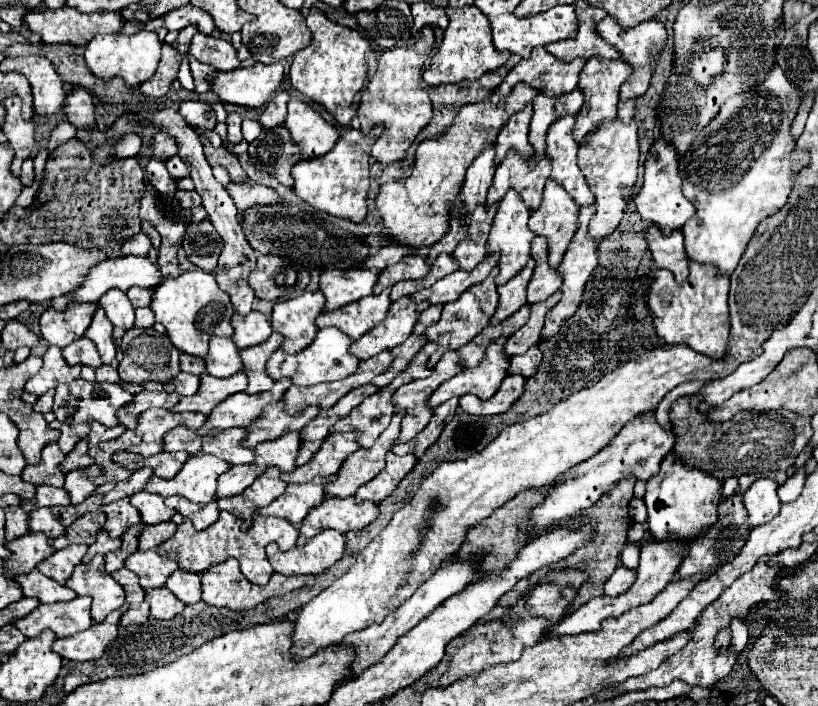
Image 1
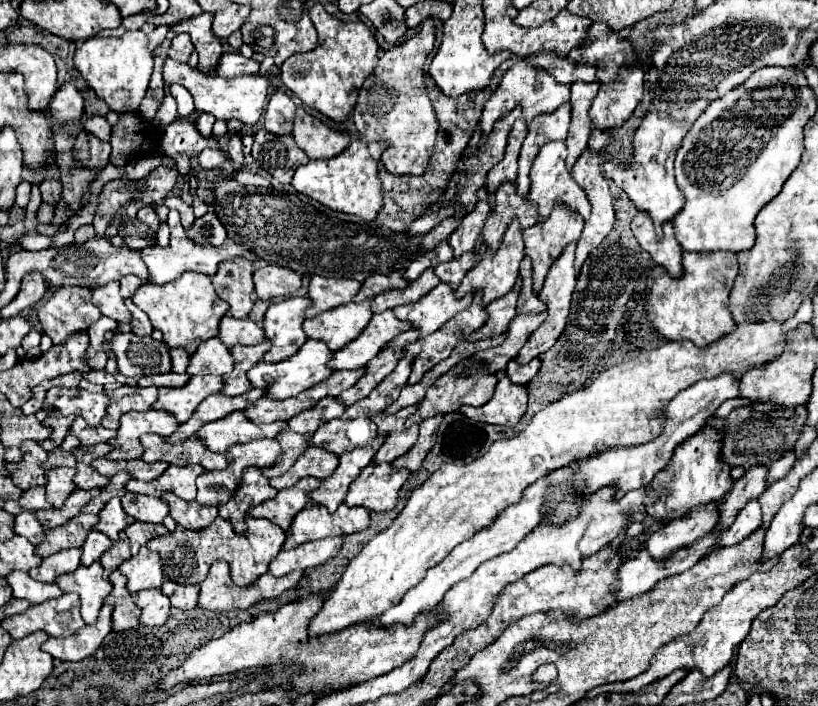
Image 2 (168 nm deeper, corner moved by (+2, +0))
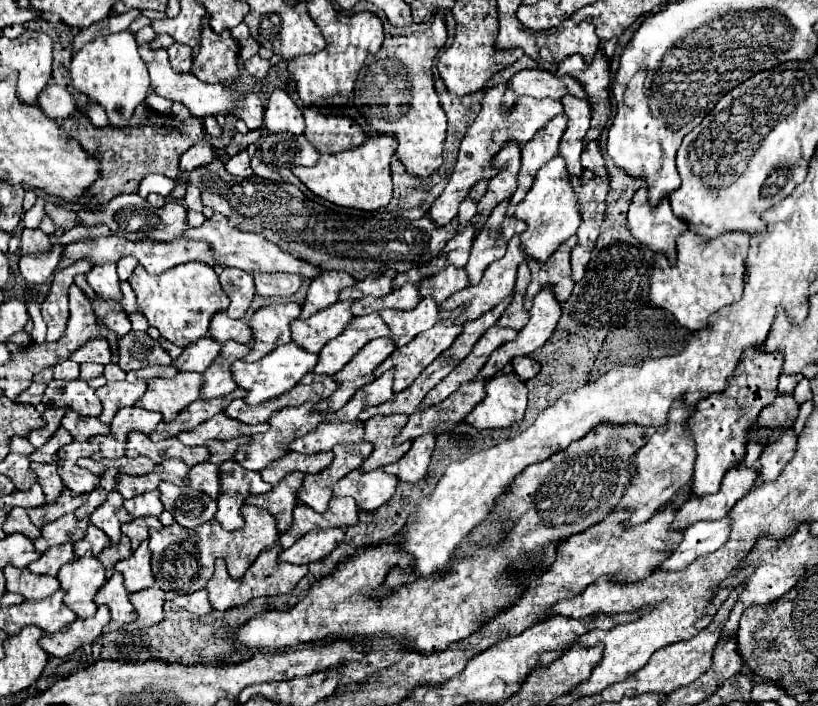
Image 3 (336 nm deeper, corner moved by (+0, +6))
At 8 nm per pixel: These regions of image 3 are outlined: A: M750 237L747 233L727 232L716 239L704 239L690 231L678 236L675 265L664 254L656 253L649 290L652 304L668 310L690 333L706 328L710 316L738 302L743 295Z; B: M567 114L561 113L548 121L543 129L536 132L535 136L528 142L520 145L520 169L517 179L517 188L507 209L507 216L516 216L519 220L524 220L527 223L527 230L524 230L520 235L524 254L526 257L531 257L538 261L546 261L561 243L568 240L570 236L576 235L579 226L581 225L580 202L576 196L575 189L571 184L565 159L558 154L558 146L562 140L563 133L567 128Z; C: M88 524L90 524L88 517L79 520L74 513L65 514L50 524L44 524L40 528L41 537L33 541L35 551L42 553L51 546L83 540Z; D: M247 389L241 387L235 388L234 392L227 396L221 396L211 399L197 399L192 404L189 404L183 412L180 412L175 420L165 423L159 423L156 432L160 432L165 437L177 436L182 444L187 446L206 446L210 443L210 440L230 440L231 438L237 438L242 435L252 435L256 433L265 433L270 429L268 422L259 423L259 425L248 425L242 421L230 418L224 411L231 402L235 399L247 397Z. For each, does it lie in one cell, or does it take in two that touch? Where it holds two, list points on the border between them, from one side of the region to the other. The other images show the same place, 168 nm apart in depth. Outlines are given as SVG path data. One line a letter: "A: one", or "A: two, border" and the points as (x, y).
A: one
B: two, border (557, 152), (534, 175), (534, 180), (530, 187), (516, 205), (514, 214)
C: one
D: two, border (223, 412), (219, 411), (196, 427), (180, 431), (177, 435)

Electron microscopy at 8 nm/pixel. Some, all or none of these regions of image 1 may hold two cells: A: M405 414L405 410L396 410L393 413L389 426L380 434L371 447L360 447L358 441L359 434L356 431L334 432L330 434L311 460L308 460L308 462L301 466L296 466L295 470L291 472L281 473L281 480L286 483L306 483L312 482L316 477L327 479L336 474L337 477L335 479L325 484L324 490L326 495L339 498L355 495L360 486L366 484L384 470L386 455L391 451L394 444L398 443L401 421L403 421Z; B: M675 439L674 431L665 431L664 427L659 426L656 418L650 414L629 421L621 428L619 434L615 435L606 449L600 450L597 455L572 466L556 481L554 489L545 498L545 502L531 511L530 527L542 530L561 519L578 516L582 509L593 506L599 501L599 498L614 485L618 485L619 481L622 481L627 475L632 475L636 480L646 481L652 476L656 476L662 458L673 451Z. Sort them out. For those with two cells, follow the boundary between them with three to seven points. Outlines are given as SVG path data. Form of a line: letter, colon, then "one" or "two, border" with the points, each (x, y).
A: two, border (360, 447), (355, 449), (342, 462), (336, 473)
B: one

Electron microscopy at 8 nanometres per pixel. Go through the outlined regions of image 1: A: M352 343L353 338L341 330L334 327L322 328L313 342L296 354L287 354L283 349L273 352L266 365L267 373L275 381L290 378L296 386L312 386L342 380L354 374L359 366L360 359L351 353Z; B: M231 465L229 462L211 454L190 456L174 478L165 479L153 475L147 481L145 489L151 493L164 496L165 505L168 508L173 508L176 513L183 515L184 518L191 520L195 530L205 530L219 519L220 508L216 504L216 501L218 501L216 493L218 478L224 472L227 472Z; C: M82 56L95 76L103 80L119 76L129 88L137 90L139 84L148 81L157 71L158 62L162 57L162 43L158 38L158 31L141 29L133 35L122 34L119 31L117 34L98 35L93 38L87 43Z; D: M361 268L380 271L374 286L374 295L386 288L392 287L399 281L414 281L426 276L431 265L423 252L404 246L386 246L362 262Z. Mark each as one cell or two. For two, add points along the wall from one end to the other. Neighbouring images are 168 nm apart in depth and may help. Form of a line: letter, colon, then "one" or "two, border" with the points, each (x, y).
A: one
B: two, border (164, 498), (167, 495), (175, 494), (186, 497), (194, 502), (215, 502)
C: one
D: two, border (418, 252), (407, 253), (380, 271)

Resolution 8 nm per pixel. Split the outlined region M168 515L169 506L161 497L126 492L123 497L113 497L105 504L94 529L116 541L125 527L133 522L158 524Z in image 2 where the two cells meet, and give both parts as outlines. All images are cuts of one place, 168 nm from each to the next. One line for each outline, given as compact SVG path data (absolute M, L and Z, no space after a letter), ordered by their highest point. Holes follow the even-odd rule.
M126 492L120 499L123 510L139 522L158 524L169 515L169 506L161 497Z
M113 497L99 512L98 522L94 529L105 534L111 541L116 541L120 538L120 533L124 531L125 527L133 522L136 522L135 518L128 516L123 510L120 497Z

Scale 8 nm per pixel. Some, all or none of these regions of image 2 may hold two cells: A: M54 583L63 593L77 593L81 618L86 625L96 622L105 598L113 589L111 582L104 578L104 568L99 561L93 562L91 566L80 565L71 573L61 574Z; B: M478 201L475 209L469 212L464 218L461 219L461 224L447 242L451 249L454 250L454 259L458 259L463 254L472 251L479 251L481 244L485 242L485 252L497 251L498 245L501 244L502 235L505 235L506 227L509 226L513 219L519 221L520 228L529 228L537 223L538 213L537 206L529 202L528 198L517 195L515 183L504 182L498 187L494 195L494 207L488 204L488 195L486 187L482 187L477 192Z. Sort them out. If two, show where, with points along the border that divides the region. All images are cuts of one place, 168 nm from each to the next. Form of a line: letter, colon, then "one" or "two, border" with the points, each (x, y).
A: one
B: two, border (493, 208), (485, 218), (481, 233), (475, 242), (475, 249)

